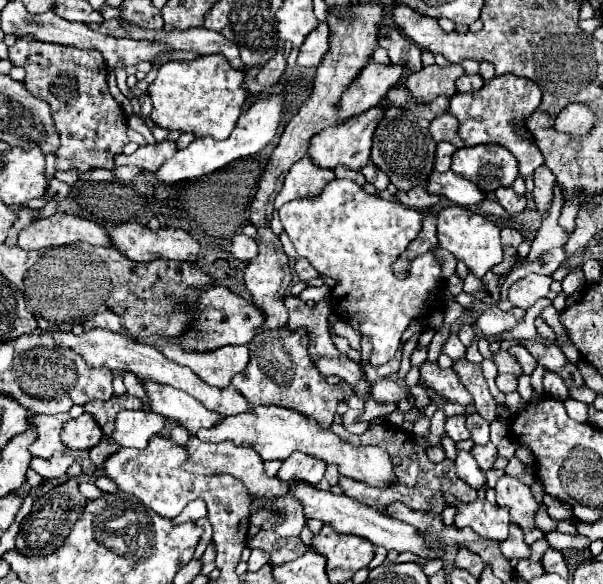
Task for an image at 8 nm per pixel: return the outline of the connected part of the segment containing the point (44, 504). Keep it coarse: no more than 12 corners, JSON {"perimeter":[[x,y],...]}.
{"perimeter":[[74,478],[42,494],[16,550],[50,554],[88,500]]}

